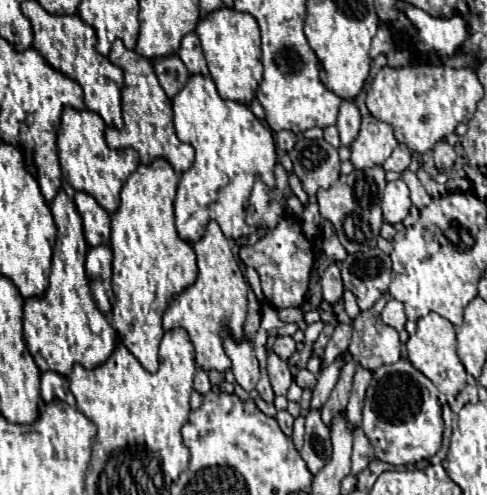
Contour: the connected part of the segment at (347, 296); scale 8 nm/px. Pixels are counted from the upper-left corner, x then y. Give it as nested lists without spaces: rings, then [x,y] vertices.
[[[344,290],[344,308],[346,308],[350,318],[356,318],[358,312],[360,312],[360,308],[356,304],[356,298],[354,298],[354,294],[350,290]]]

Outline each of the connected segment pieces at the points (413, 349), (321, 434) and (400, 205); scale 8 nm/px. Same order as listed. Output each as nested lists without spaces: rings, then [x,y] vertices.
[[[430,312],[428,316],[418,320],[418,330],[416,330],[416,334],[410,336],[410,340],[406,342],[406,348],[408,348],[410,364],[416,370],[420,370],[426,378],[430,378],[434,382],[434,386],[438,388],[438,398],[441,405],[447,404],[455,412],[455,398],[460,390],[466,386],[466,370],[456,354],[454,326],[446,318]]]
[[[310,410],[306,416],[304,448],[300,454],[312,474],[316,474],[330,460],[330,450],[330,430],[320,418],[320,410]]]
[[[402,180],[388,182],[388,186],[381,196],[380,206],[384,212],[384,220],[388,224],[402,222],[408,216],[408,210],[412,206],[408,186]]]

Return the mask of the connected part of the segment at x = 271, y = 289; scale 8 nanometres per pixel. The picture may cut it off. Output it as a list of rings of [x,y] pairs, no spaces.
[[[284,216],[280,224],[274,230],[270,230],[264,238],[260,238],[254,246],[240,246],[238,256],[246,266],[252,266],[260,274],[264,296],[274,308],[278,310],[290,308],[290,306],[298,308],[304,304],[310,272],[314,264],[314,252],[312,252],[312,244],[306,240],[302,232],[298,218]]]

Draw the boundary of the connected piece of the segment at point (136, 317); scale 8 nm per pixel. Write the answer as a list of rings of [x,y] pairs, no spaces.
[[[156,158],[150,164],[140,164],[134,174],[130,174],[128,182],[124,184],[120,192],[120,208],[112,214],[112,290],[114,290],[114,308],[112,308],[112,326],[122,336],[124,346],[136,356],[136,360],[148,370],[158,370],[158,346],[164,336],[162,328],[162,314],[168,304],[168,298],[182,292],[186,286],[194,282],[198,276],[196,268],[196,254],[192,250],[192,244],[180,238],[176,226],[174,226],[174,198],[176,198],[176,186],[178,186],[178,174],[170,166],[168,160]]]

